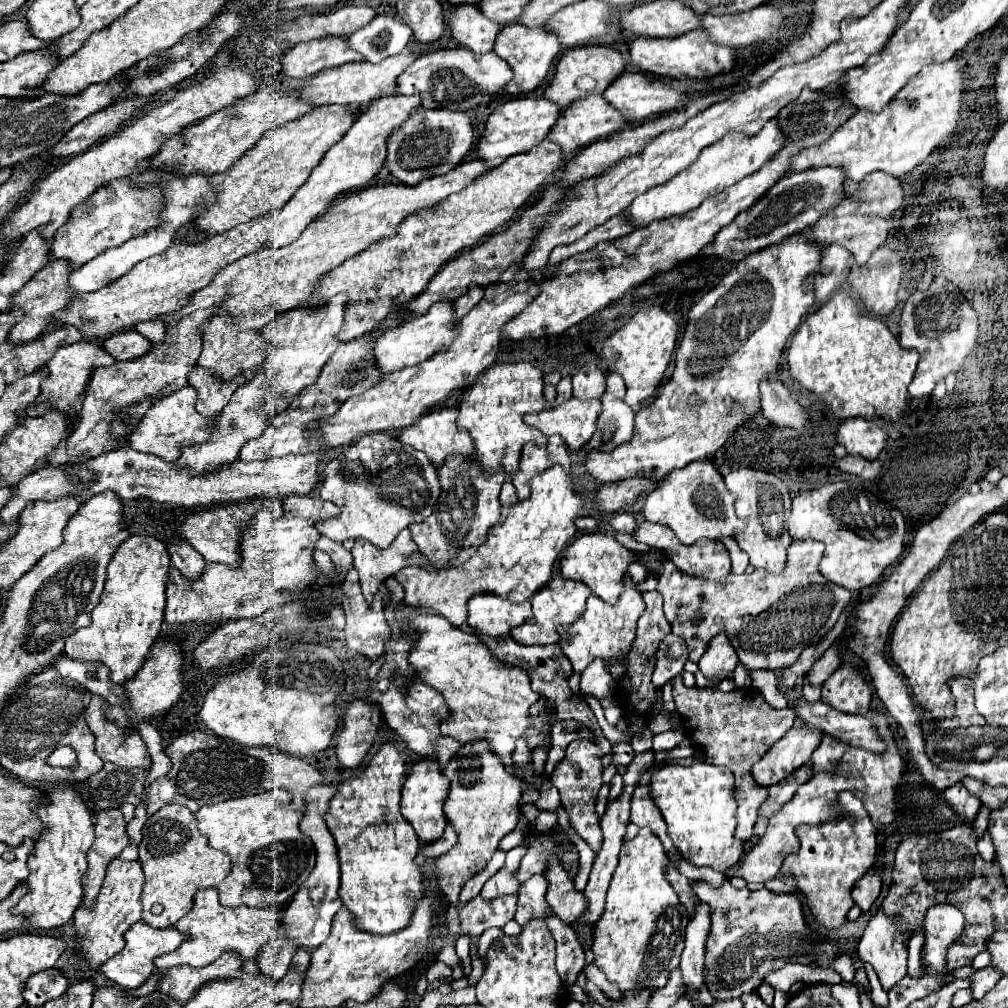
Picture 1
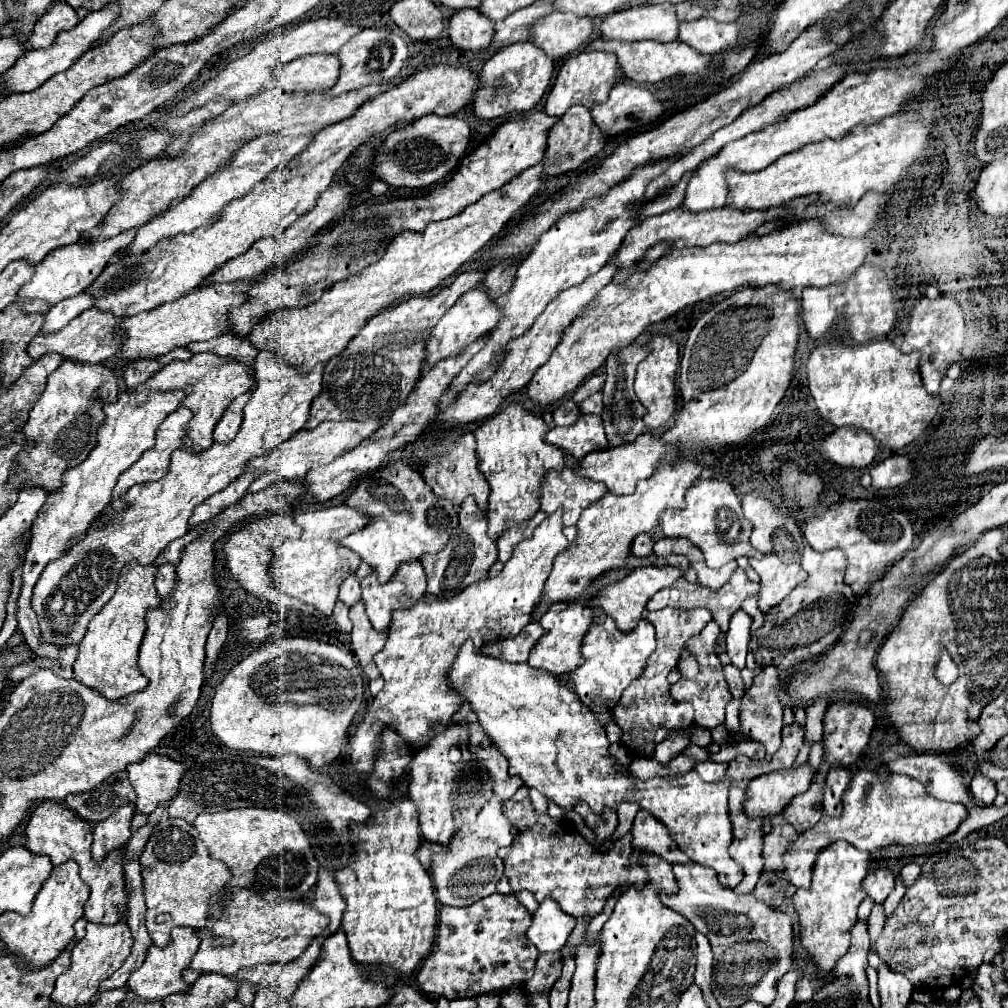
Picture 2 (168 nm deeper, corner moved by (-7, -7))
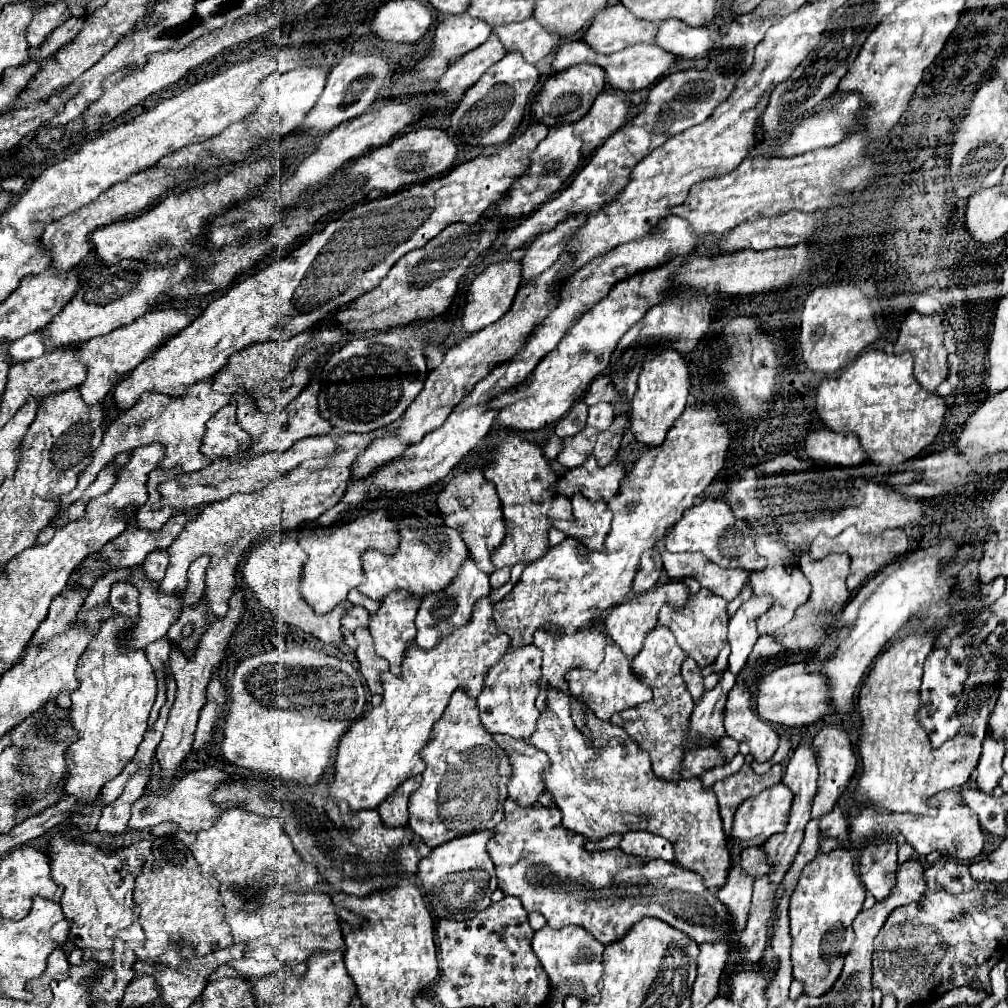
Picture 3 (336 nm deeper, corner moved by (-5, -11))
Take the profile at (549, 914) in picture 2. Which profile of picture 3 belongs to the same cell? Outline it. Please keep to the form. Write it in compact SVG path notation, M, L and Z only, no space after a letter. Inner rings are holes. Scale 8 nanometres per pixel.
M565 926L561 930L555 928L541 928L533 936L533 952L539 958L541 966L551 978L551 984L563 994L563 996L577 996L583 1002L597 1002L599 1000L599 990L597 982L603 972L603 950L605 946L597 942L585 928L577 926Z

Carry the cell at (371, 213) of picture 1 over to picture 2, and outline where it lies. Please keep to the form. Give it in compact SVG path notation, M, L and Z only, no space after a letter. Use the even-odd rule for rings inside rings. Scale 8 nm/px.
M257 278L211 284L207 288L195 288L175 302L167 302L149 312L141 312L139 316L125 318L121 328L125 330L127 338L121 346L121 358L123 360L155 358L179 346L187 346L189 342L195 342L195 340L211 340L211 338L231 334L233 322L229 318L229 312L249 302L249 290L255 286L255 282Z

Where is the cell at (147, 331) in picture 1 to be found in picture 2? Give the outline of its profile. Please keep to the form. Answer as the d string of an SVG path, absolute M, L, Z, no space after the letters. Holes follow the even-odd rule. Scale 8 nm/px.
M225 335L209 341L193 342L187 348L192 354L207 351L215 352L219 356L237 358L241 362L247 362L249 366L253 366L253 360L258 354L258 350L252 345L248 337L235 335Z

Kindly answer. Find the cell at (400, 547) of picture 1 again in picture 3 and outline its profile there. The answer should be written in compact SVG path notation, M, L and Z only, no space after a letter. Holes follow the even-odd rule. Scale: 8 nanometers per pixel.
M393 592L385 598L377 614L371 614L369 630L375 640L375 652L385 658L393 674L401 672L401 662L407 648L415 642L415 614L419 610L417 600Z

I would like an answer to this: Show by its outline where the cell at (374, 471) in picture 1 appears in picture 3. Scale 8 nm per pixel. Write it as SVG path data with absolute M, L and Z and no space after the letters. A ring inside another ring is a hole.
M383 498L383 504L399 526L401 544L393 558L387 558L381 552L365 552L365 584L361 584L359 592L373 598L375 602L383 602L383 598L395 590L407 590L417 598L445 590L457 578L461 564L471 556L461 538L461 532L447 528L439 514L429 514L407 498Z

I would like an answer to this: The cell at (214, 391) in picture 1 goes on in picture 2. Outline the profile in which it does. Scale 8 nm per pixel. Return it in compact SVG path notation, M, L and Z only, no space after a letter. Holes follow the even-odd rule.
M245 392L243 396L237 396L237 398L229 404L229 408L223 412L223 416L219 418L219 422L217 422L217 426L215 426L213 440L227 442L227 440L233 440L233 438L235 438L235 432L239 430L241 416L243 416L243 406L247 404L249 398L251 398L251 392Z

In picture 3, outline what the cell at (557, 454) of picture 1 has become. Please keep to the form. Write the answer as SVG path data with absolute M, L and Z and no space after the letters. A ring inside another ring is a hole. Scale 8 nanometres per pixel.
M581 494L573 500L575 522L555 522L555 528L583 542L589 550L605 552L605 538L611 530L611 510L607 502L589 502Z

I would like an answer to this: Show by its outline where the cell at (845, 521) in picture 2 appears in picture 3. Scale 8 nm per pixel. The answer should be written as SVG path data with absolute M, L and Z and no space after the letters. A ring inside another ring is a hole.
M847 528L845 532L841 532L837 538L827 538L827 536L817 536L817 540L813 540L811 548L809 548L809 556L813 558L825 558L827 554L831 552L845 552L851 556L851 572L849 572L849 578L847 578L847 588L851 592L855 592L857 588L861 588L875 572L879 572L885 564L893 562L895 558L903 556L907 552L907 546L909 546L909 540L905 536L903 530L889 530L885 532L883 536L877 536L877 538L871 538L871 536L861 536L855 528Z

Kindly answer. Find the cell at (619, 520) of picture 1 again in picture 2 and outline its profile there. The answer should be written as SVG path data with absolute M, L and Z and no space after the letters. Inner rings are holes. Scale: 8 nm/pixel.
M639 534L635 540L633 540L633 554L643 558L643 556L649 556L653 554L653 538L651 534Z

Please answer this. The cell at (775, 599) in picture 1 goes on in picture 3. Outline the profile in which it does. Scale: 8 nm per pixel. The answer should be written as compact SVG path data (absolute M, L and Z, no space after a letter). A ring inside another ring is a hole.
M805 554L799 558L799 568L801 572L811 580L811 600L805 602L805 608L797 610L797 622L799 622L799 650L813 650L825 638L829 636L829 626L835 622L835 618L843 612L847 600L849 600L849 590L845 586L847 574L849 574L849 556L845 554L829 554L823 560L813 560L811 556Z

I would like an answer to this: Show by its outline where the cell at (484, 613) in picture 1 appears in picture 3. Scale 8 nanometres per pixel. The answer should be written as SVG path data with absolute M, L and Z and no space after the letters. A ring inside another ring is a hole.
M533 644L529 648L517 648L517 652L509 650L499 660L497 666L493 666L487 674L485 688L481 696L477 698L479 710L481 710L481 722L491 734L505 734L515 740L527 740L537 726L539 710L535 706L535 698L539 694L539 682L541 682L541 650Z

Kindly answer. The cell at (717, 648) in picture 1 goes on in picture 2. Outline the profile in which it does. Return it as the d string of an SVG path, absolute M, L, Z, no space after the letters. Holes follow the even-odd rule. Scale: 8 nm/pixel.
M737 610L731 618L731 626L727 630L727 654L731 658L731 664L739 670L745 668L745 656L747 656L747 642L749 642L749 626L751 616L745 610Z

